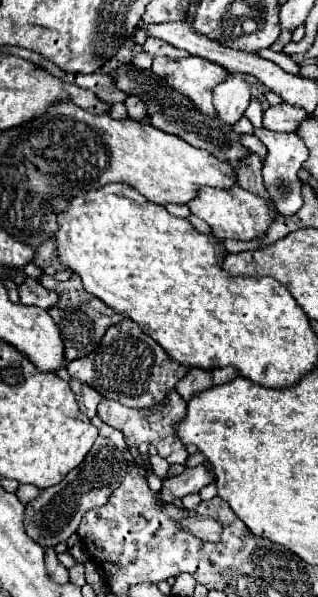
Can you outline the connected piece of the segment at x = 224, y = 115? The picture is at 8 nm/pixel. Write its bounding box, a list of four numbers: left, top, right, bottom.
[213,77,251,125]

